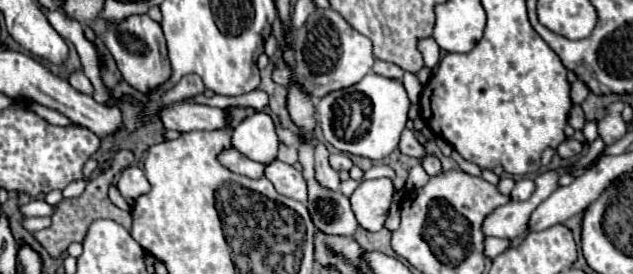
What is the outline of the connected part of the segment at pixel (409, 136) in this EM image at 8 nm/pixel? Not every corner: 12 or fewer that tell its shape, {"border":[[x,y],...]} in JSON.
{"border":[[404,129],[398,149],[408,157],[422,159],[424,145],[414,131]]}

